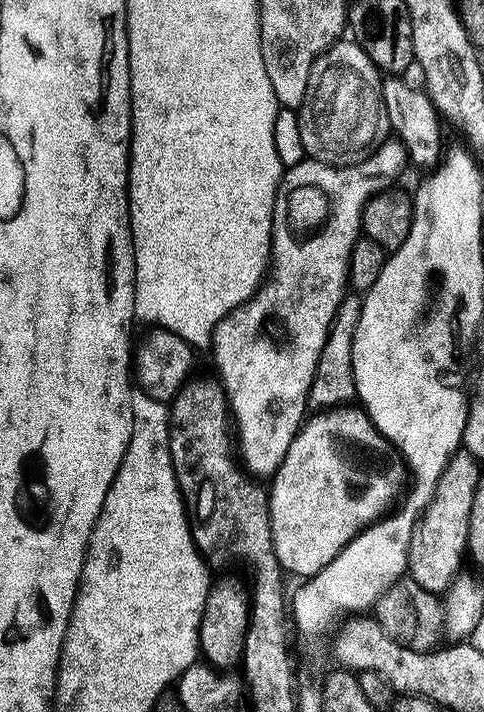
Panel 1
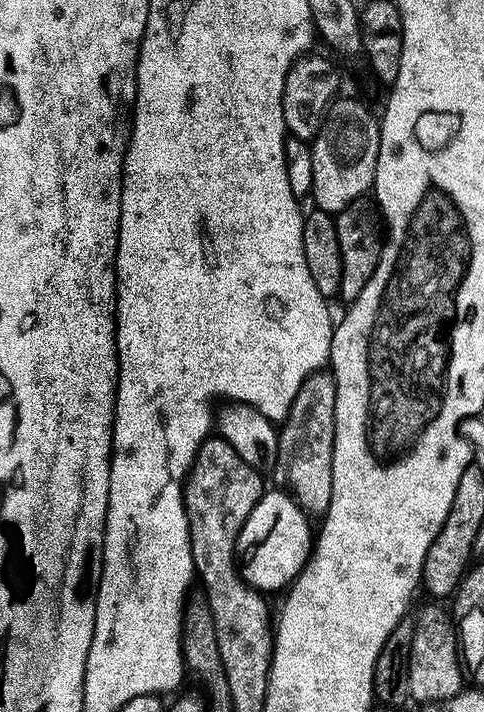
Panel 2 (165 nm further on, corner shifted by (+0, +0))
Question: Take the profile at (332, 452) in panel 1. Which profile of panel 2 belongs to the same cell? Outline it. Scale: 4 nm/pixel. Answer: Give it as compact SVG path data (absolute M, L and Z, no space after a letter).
M265 491L264 497L258 502L254 514L250 514L240 535L238 560L242 565L242 575L261 594L280 591L283 593L285 590L291 589L308 561L312 559L314 551L314 532L308 529L309 513L305 512L287 491L284 492Z

